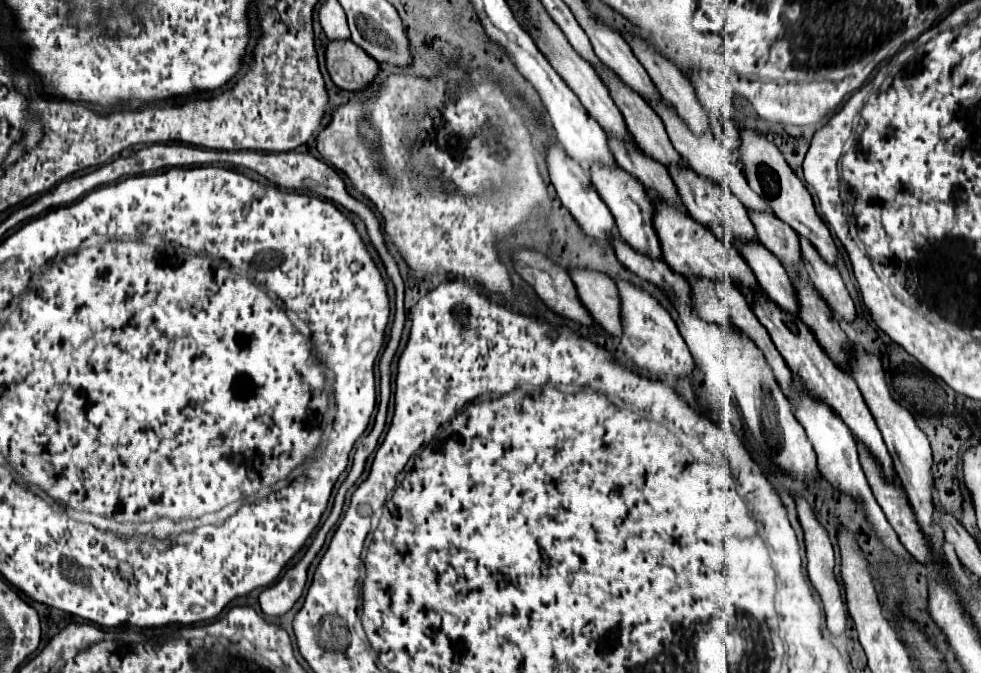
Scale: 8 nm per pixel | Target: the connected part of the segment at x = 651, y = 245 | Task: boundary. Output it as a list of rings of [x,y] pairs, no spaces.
[[[592,166],[590,178],[592,178],[592,184],[596,186],[600,198],[608,206],[608,210],[612,210],[612,216],[616,218],[616,228],[618,228],[620,236],[632,248],[640,250],[642,254],[648,254],[652,258],[662,258],[660,242],[652,228],[654,206],[648,198],[648,192],[644,190],[644,186],[640,186],[640,182],[636,182],[636,178],[632,178],[626,170],[620,170],[620,166],[616,166],[616,170],[608,170],[608,166]]]

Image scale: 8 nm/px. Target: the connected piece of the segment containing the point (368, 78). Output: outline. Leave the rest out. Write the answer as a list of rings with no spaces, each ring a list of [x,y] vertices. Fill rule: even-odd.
[[[338,40],[328,44],[326,68],[334,84],[348,92],[360,92],[368,88],[378,74],[378,62],[368,58],[368,54],[352,40]]]

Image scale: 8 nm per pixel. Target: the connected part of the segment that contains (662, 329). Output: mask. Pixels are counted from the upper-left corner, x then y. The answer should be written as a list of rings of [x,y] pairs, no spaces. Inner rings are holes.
[[[614,278],[614,282],[616,282],[616,288],[620,288],[620,306],[622,306],[620,318],[624,326],[620,348],[628,354],[628,358],[640,370],[644,368],[652,376],[658,376],[658,378],[686,376],[694,368],[694,360],[668,310],[642,286],[636,286],[622,278]]]

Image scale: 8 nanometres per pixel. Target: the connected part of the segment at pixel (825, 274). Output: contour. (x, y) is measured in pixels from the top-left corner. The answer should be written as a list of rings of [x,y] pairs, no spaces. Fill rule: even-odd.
[[[800,238],[800,254],[804,254],[804,270],[808,270],[812,284],[828,302],[832,312],[838,314],[840,320],[854,320],[856,308],[838,270],[828,266],[824,258],[816,254],[816,248],[812,246],[812,242],[804,242],[804,238]]]

